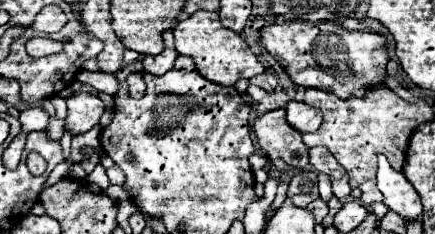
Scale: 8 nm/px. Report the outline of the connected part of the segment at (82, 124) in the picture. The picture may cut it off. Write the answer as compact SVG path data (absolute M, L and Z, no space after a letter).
M79 92L67 98L67 118L65 124L73 134L89 132L93 126L99 124L99 118L105 112L105 104L99 96Z

